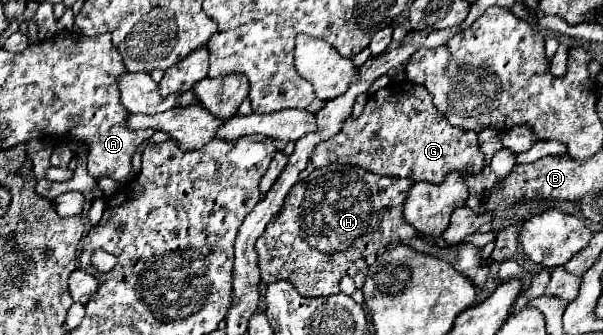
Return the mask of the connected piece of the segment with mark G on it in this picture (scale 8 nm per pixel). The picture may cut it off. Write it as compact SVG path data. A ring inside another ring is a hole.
M409 79L391 81L371 95L363 113L345 119L343 129L329 141L317 145L311 155L315 167L325 167L329 163L357 165L377 175L411 177L437 185L445 181L445 173L453 169L465 175L481 173L485 165L483 159L477 133L451 127L445 115L435 109L431 93Z

